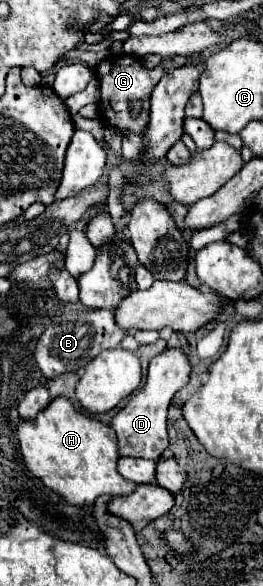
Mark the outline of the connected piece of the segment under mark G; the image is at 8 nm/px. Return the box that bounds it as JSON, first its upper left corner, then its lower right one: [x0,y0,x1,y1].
[97,55,185,133]

